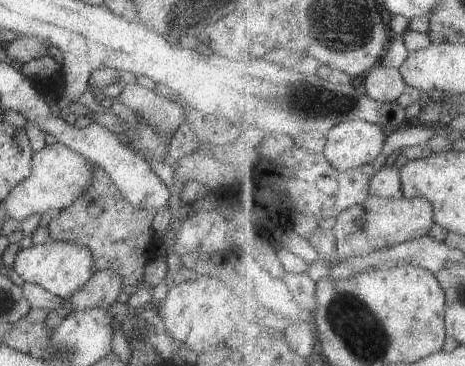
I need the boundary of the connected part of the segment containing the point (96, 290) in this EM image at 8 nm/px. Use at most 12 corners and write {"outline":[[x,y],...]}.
{"outline":[[97,270],[66,299],[76,312],[116,306],[117,273]]}

